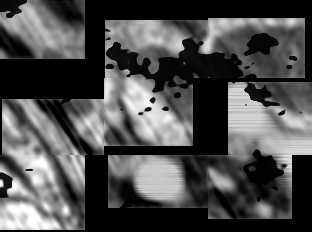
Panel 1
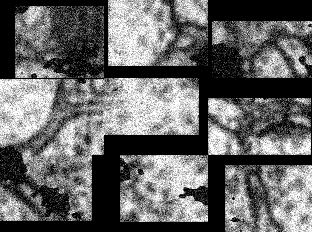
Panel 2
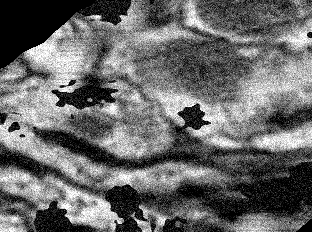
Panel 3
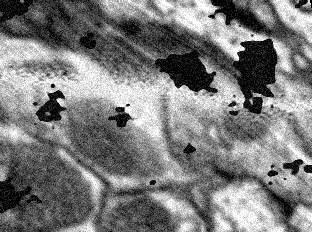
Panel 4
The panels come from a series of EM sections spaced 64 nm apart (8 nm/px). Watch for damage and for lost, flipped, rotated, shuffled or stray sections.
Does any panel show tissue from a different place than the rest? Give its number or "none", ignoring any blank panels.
2

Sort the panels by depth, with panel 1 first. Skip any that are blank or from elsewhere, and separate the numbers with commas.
1, 3, 4

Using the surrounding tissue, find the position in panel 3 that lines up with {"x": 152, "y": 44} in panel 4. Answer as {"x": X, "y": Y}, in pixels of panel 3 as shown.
{"x": 164, "y": 177}

